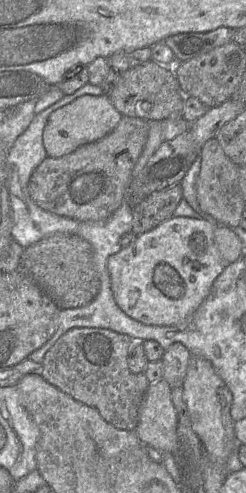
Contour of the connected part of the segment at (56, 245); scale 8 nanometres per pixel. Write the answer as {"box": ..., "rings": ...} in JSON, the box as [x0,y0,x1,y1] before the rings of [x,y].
{"box":[17,232,100,310],"rings":[[[56,232],[24,248],[17,270],[33,281],[60,310],[87,305],[100,287],[91,245],[74,233]]]}

